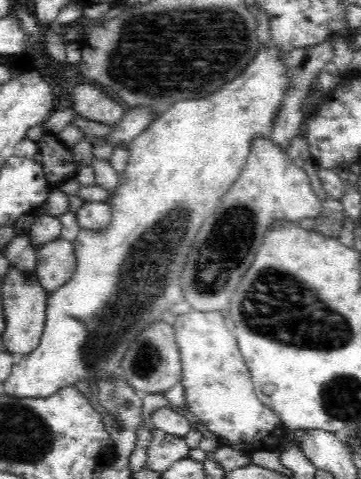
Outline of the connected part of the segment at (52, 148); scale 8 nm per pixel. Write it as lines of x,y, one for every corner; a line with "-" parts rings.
42,136
38,142
46,179
53,184
75,178
71,152
55,136

